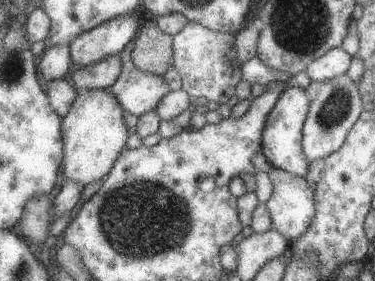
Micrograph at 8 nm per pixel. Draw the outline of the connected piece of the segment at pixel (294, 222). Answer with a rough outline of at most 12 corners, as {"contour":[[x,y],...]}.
{"contour":[[272,168],[266,207],[273,229],[291,242],[311,224],[313,189]]}

